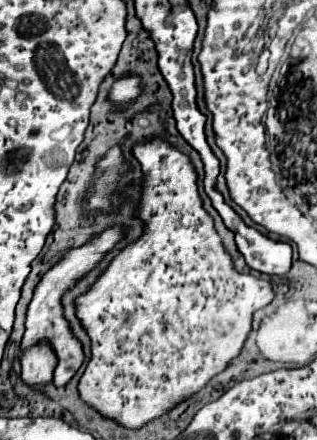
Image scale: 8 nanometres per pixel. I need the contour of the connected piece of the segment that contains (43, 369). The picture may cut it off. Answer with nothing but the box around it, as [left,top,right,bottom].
[21,344,55,388]

